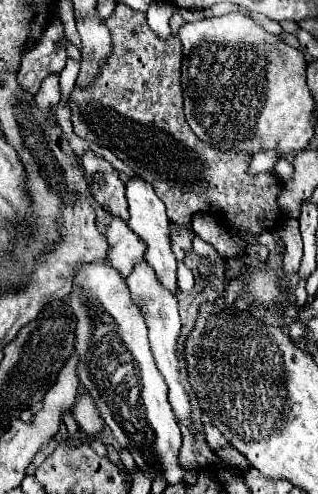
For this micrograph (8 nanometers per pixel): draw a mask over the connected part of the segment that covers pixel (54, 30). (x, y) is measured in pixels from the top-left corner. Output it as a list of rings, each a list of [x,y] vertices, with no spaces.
[[[55,17],[39,43],[29,49],[23,57],[23,63],[17,71],[17,81],[23,89],[27,89],[31,95],[39,91],[41,81],[51,73],[61,73],[61,69],[67,63],[67,49],[65,43],[69,39],[65,37],[65,29],[59,17]]]

